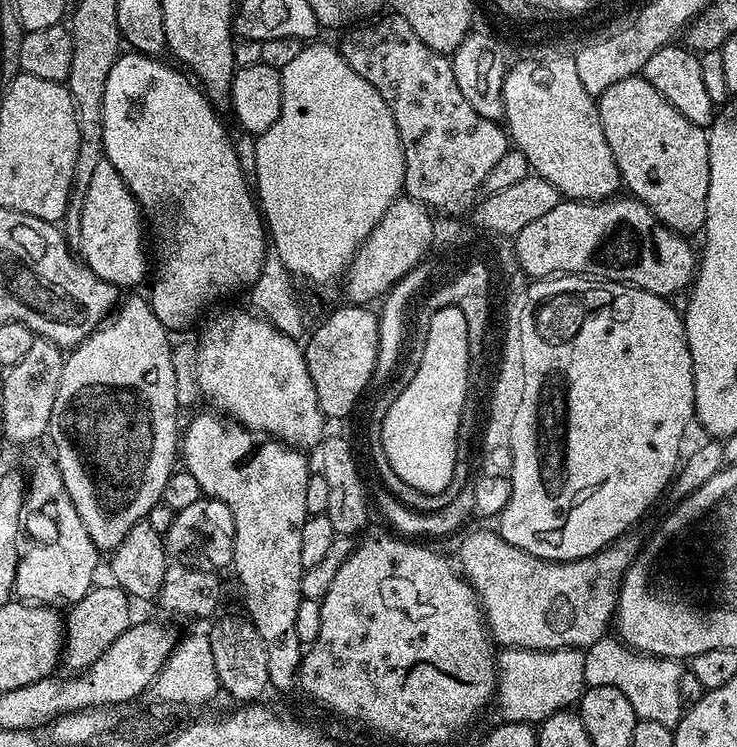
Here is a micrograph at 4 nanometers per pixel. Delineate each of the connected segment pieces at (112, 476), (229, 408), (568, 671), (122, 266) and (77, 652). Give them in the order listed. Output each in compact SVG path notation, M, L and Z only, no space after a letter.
M128 294L128 296L119 301L118 307L109 315L108 319L101 323L100 327L96 331L92 332L83 340L82 343L77 344L75 348L71 349L67 353L64 369L62 370L62 378L60 379L60 385L58 386L58 394L54 398L54 410L52 411L52 422L50 425L50 437L56 443L56 452L54 451L54 459L57 468L60 469L62 474L62 482L66 486L66 494L70 494L70 502L74 502L74 510L78 510L78 518L82 518L82 526L86 526L86 534L90 534L90 538L96 543L97 549L100 550L111 550L116 548L122 542L122 538L126 538L126 534L131 530L134 525L141 523L147 517L148 511L151 508L157 507L161 503L160 495L164 492L164 487L168 484L168 479L172 476L172 467L178 464L178 428L176 432L176 413L178 413L178 407L175 400L175 378L174 378L174 365L171 362L172 349L174 347L173 341L168 341L170 336L169 329L164 327L162 322L158 322L158 318L154 314L151 303L147 299L144 300L140 296L132 296L136 294Z
M230 310L218 315L212 319L202 332L200 342L196 344L196 358L195 358L195 374L196 382L198 384L199 393L205 398L210 398L212 405L217 411L221 413L230 414L236 421L248 426L252 430L270 434L272 438L278 439L289 447L298 447L302 450L308 450L308 447L317 447L326 434L324 424L326 425L326 417L321 407L318 406L317 394L314 391L313 380L310 378L309 368L306 366L303 347L299 344L297 339L288 337L288 335L281 333L268 320L252 313L251 311L244 312L242 310Z
M510 648L501 653L498 656L494 708L496 704L496 712L503 723L536 726L555 712L579 705L580 697L586 691L586 658L581 649L550 648L547 652L538 652L534 648Z
M101 158L90 178L81 206L78 252L83 263L91 272L98 274L98 278L116 285L120 290L135 289L132 287L143 280L145 283L150 260L144 257L144 236L140 233L140 224L142 228L142 209L132 197L132 191L125 186L124 179L114 170L112 163Z
M107 582L101 586L93 586L82 599L77 600L66 612L64 625L64 642L62 645L62 664L68 667L69 673L83 672L89 668L102 653L127 628L134 623L132 604L127 592L116 587L115 583Z

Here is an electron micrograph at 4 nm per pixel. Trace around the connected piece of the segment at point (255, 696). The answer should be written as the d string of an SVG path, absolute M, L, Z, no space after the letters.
M245 615L224 616L208 630L207 637L221 691L230 694L240 704L253 703L261 699L264 690L269 687L268 650L251 619Z

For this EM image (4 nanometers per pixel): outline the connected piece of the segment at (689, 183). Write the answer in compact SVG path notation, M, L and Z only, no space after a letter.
M640 74L614 82L614 86L598 97L598 107L602 130L606 134L606 142L610 142L623 187L673 232L699 233L704 226L706 198L710 190L707 131L678 114L678 110L674 110L674 106L670 106L670 102L666 102L666 98L662 98L662 94L658 94L658 90L654 90L654 86L650 86L650 82L646 82Z

